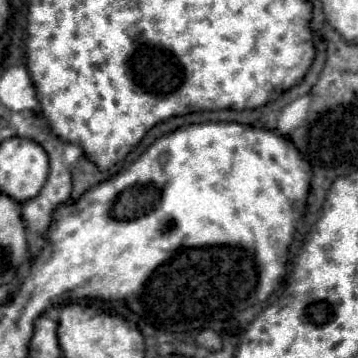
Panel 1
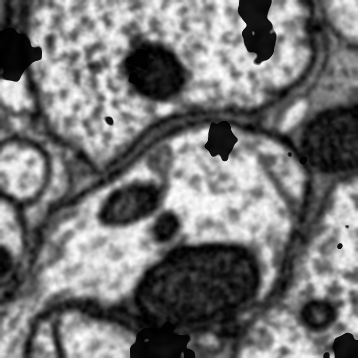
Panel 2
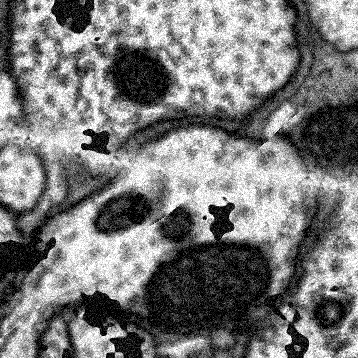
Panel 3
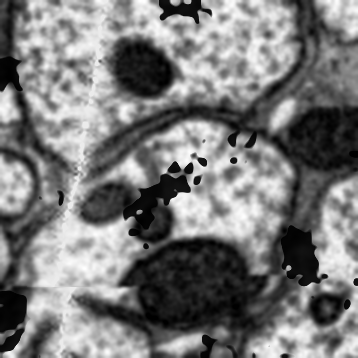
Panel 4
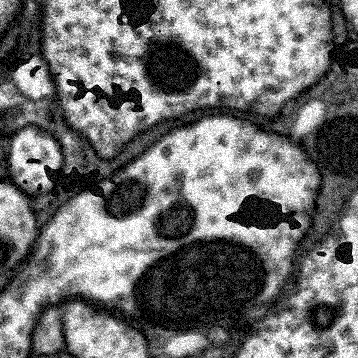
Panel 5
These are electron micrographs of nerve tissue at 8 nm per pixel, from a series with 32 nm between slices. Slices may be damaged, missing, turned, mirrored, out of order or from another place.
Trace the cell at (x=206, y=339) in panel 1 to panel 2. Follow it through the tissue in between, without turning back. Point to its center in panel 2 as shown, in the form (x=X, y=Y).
(x=208, y=340)

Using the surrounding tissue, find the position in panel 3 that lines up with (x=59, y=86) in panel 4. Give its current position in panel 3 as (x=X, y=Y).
(x=57, y=80)

